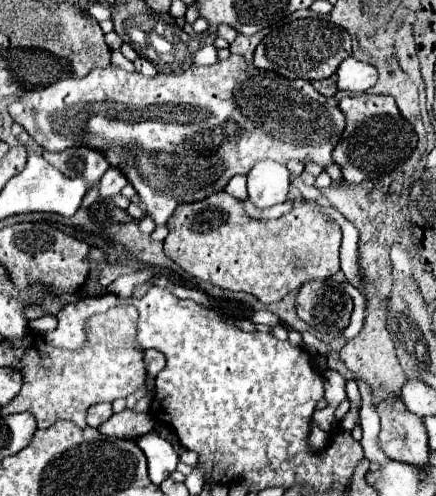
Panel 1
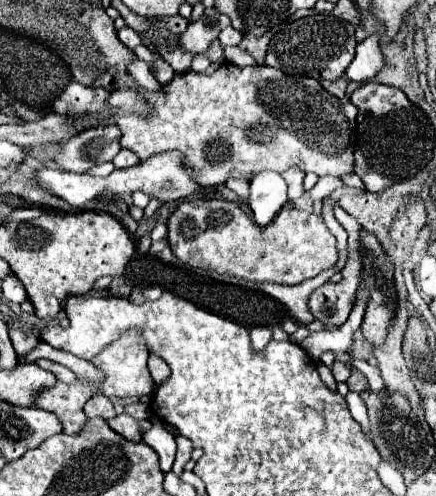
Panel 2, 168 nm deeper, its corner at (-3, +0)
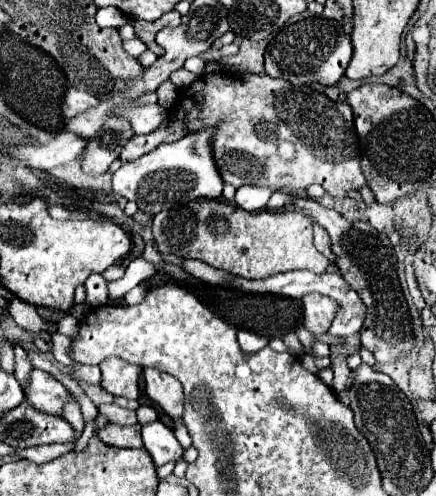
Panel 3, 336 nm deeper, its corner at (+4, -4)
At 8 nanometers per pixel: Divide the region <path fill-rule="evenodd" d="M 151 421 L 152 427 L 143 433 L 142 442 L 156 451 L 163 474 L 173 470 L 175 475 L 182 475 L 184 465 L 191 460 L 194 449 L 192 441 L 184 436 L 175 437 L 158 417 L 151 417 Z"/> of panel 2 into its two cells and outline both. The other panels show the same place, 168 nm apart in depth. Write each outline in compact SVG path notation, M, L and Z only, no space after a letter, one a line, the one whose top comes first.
M151 417L152 427L142 435L142 442L156 451L160 459L160 468L163 474L172 470L176 457L176 437L158 417Z
M177 436L176 437L176 457L173 462L172 470L175 475L182 475L184 471L184 465L191 460L191 455L193 452L193 444L192 441L188 439L188 437Z

